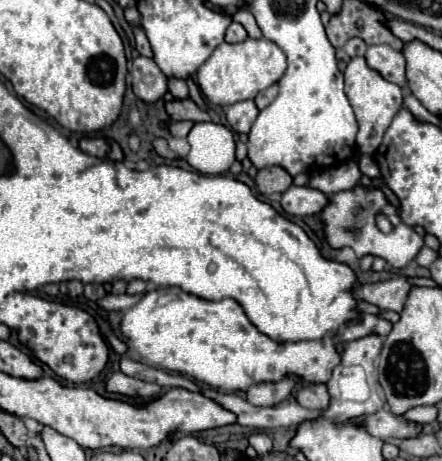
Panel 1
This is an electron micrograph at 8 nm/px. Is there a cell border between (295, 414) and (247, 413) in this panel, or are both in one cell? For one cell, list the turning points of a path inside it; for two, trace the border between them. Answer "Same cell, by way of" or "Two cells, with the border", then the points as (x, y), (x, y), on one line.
Same cell, by way of (271, 412)

